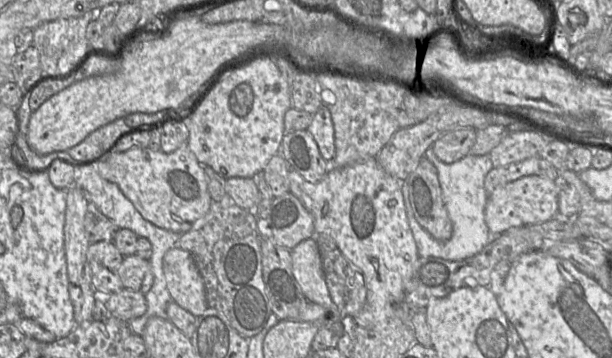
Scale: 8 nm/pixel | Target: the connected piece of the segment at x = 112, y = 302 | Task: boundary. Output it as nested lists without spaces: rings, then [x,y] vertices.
[[[127,289],[106,296],[105,305],[110,316],[124,321],[142,317],[147,311],[144,294]]]

